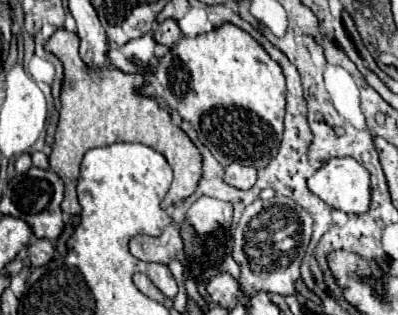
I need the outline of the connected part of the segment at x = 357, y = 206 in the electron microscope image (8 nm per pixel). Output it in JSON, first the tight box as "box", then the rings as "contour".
{"box":[307,158,371,214],"contour":[[[329,158],[309,180],[307,188],[311,194],[321,198],[327,206],[341,210],[345,214],[363,214],[371,202],[371,186],[369,186],[369,172],[353,158]]]}

